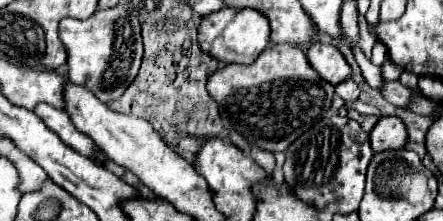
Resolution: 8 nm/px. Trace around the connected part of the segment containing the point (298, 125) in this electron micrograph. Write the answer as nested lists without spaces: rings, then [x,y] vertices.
[[[274,44],[264,48],[258,60],[250,66],[226,64],[222,70],[218,70],[208,78],[206,88],[208,94],[212,94],[212,98],[220,104],[220,112],[222,112],[220,116],[228,120],[228,124],[244,130],[240,134],[248,138],[248,142],[270,152],[286,150],[300,134],[304,134],[318,120],[322,120],[334,98],[334,86],[318,76],[318,72],[310,66],[302,50],[296,50],[296,46],[288,46],[288,44]]]

